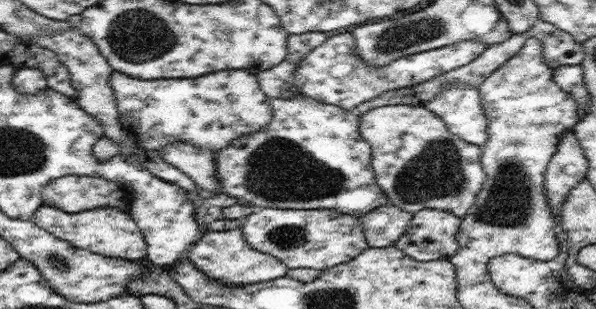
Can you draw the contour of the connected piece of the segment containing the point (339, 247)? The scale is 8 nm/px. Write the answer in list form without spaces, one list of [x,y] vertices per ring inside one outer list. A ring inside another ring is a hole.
[[[262,208],[246,216],[240,229],[255,250],[278,258],[289,269],[327,270],[355,258],[368,247],[358,217],[333,209]]]

